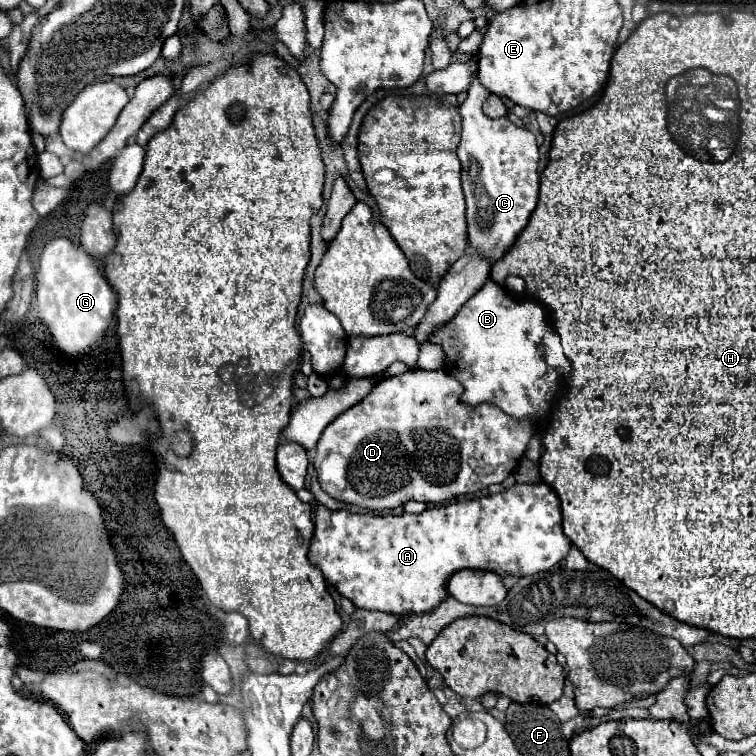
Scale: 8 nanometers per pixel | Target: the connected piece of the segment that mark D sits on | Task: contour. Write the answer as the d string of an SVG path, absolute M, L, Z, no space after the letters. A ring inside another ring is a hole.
M410 369L402 375L382 379L370 395L338 415L324 429L314 451L314 467L322 489L336 501L382 511L394 509L408 501L436 505L458 495L476 493L492 483L502 483L522 459L528 441L534 435L532 421L514 421L498 407L488 403L468 407L458 401L460 393L462 385L440 369Z

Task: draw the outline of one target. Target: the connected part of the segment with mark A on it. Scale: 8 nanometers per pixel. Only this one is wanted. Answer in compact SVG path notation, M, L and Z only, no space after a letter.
M534 483L534 485L514 485L502 493L496 495L488 495L488 497L478 497L478 499L468 499L468 501L456 501L456 503L448 503L448 505L440 505L440 507L428 507L426 511L422 511L420 515L368 515L368 513L350 513L346 509L342 511L330 511L324 505L318 507L316 511L316 531L314 531L314 539L310 545L310 561L322 571L324 579L328 583L332 583L338 593L346 599L350 599L356 607L360 609L370 609L370 611L384 611L384 613L398 613L398 615L408 615L408 613L424 613L424 611L432 611L438 603L442 603L448 593L446 593L446 583L452 577L452 573L460 571L460 569L486 569L492 571L500 577L506 575L516 575L516 577L526 577L526 575L536 575L542 571L548 571L550 567L554 567L560 559L564 559L570 551L572 541L564 535L562 531L562 511L560 511L560 499L556 495L556 491L548 485L548 483Z

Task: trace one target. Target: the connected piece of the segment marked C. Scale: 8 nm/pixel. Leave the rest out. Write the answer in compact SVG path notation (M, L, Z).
M476 73L468 87L466 101L458 107L462 117L462 139L458 157L462 161L462 189L466 195L468 243L478 247L488 259L500 259L526 227L538 203L538 145L526 127L516 127L508 117L490 119L482 113L482 103L490 91L480 87Z

